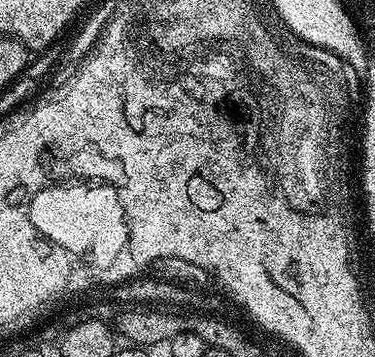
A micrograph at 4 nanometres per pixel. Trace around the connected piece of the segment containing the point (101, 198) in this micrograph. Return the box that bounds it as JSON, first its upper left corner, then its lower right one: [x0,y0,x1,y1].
[29,180,127,262]

